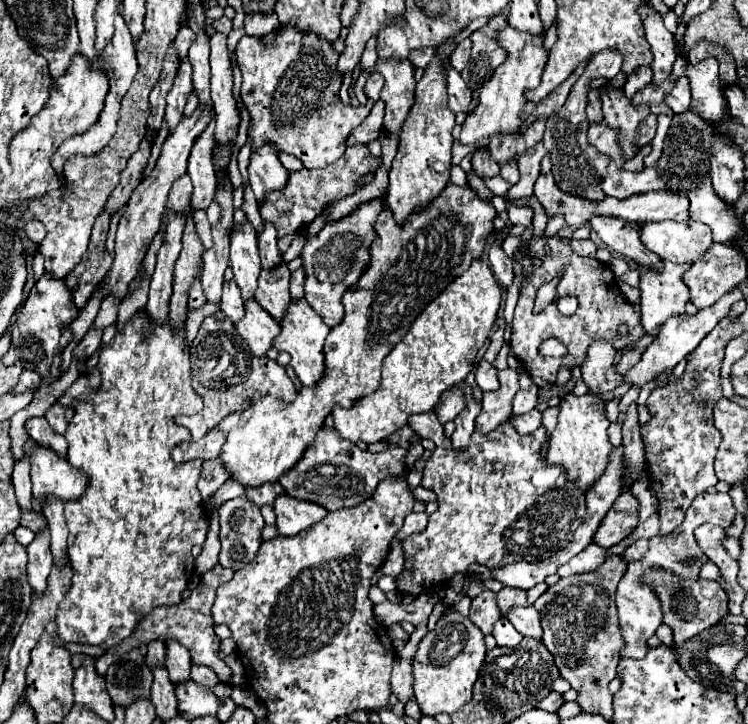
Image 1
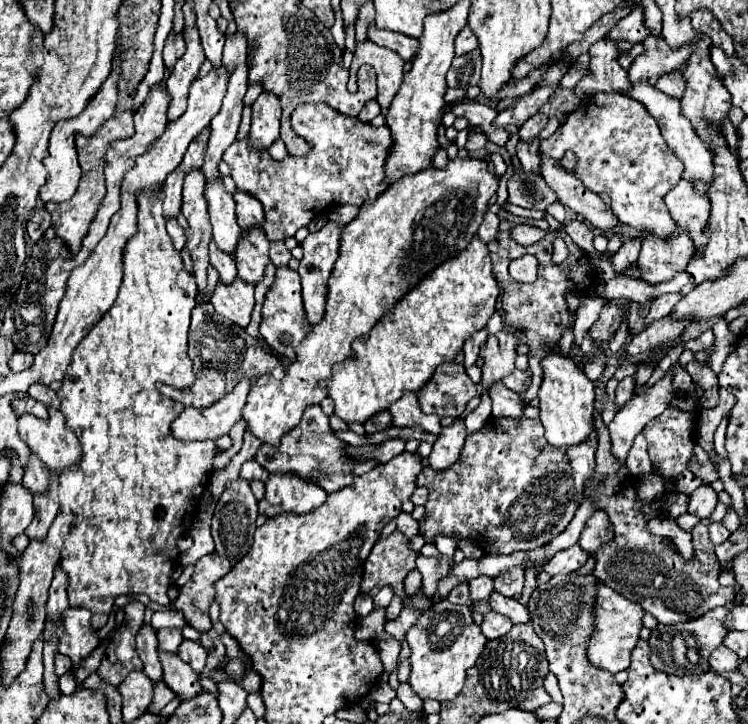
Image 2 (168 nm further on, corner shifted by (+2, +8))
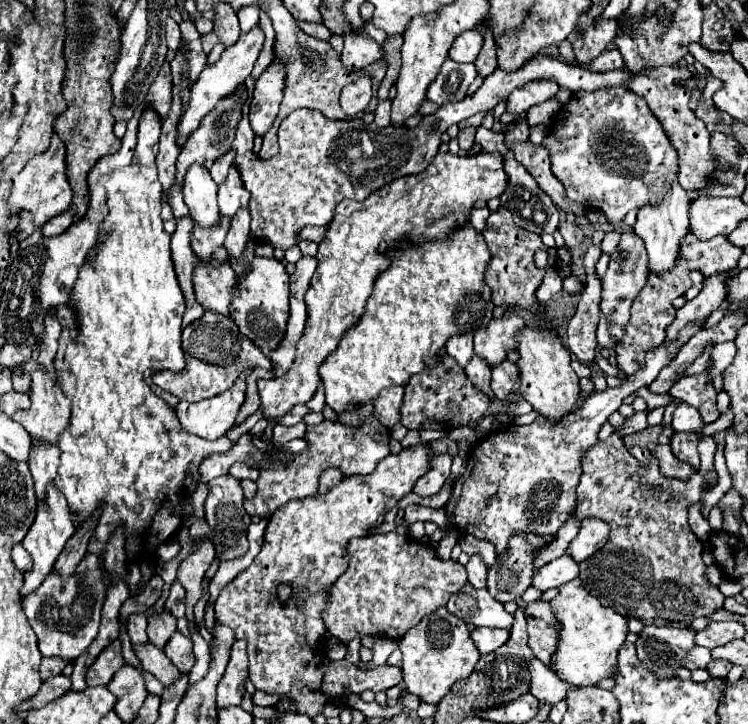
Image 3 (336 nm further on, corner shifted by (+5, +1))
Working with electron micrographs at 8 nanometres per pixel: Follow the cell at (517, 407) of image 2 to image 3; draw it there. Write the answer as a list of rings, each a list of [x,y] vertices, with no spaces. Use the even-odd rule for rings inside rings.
[[[472,356],[472,360],[464,366],[464,370],[466,370],[466,374],[468,374],[468,378],[472,380],[472,384],[476,386],[476,388],[480,388],[482,392],[486,392],[488,396],[492,396],[494,398],[494,394],[492,394],[492,388],[490,388],[490,364],[486,364],[486,360],[480,360],[480,356]]]

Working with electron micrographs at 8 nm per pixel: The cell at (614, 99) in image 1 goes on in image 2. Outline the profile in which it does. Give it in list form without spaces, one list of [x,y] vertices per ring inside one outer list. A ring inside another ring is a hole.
[[[599,41],[591,45],[591,67],[589,73],[577,83],[575,93],[579,97],[595,95],[595,93],[623,93],[631,89],[631,83],[627,79],[627,71],[617,63],[619,51],[617,43],[613,41]]]

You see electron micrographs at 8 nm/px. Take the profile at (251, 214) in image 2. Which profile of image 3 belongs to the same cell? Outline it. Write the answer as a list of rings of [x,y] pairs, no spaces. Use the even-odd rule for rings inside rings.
[[[230,166],[228,178],[218,186],[218,206],[220,206],[220,214],[222,216],[234,216],[238,208],[248,206],[248,198],[250,194],[246,192],[242,180],[240,180],[240,172],[236,166]]]

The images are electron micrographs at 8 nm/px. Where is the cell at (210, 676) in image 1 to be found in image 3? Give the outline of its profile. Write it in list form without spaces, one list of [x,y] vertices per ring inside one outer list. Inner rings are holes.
[[[178,630],[172,634],[168,644],[164,646],[166,656],[174,662],[174,666],[180,672],[188,672],[194,666],[194,654],[192,654],[192,640]]]

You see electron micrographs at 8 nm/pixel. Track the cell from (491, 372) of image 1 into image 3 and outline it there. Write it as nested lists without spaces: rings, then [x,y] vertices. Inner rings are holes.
[[[472,334],[464,336],[452,336],[446,344],[446,352],[456,358],[460,366],[464,366],[472,358]]]

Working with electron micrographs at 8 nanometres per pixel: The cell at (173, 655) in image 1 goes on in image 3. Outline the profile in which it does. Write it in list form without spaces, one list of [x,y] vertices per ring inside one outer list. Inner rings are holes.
[[[168,610],[148,616],[148,640],[156,648],[164,648],[174,630],[176,630],[176,618]]]

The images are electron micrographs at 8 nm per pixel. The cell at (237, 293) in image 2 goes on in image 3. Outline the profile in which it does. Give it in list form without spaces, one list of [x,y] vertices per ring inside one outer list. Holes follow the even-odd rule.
[[[198,258],[198,266],[192,274],[192,284],[200,306],[230,316],[228,306],[234,294],[232,290],[236,286],[236,272],[230,268],[228,262],[212,266],[210,262]]]

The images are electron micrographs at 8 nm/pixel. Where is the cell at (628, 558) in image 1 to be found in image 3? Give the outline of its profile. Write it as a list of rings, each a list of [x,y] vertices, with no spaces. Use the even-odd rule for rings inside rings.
[[[612,432],[606,440],[598,440],[592,448],[588,448],[588,450],[584,452],[584,456],[582,456],[582,476],[580,476],[580,484],[578,484],[576,516],[578,516],[578,518],[600,518],[600,520],[604,520],[604,522],[610,526],[610,538],[608,538],[608,542],[604,544],[604,548],[600,548],[596,554],[592,554],[592,556],[586,558],[584,562],[580,562],[580,580],[582,580],[584,588],[586,588],[586,592],[592,594],[592,596],[596,596],[596,598],[600,600],[600,604],[604,604],[604,606],[608,606],[608,608],[620,612],[624,618],[638,618],[638,620],[642,620],[644,624],[654,624],[654,626],[686,628],[694,618],[710,616],[712,612],[720,610],[722,604],[724,604],[724,596],[722,596],[722,592],[718,590],[718,586],[712,586],[712,584],[708,582],[708,578],[704,576],[706,566],[704,566],[704,562],[702,562],[702,544],[700,544],[700,540],[692,534],[692,530],[688,528],[688,506],[694,504],[696,500],[700,500],[700,498],[702,498],[702,492],[704,492],[706,488],[716,486],[716,482],[718,482],[716,470],[712,470],[712,472],[706,474],[706,476],[702,476],[702,474],[692,474],[692,476],[686,478],[686,480],[666,478],[666,476],[662,476],[654,454],[650,456],[650,460],[648,460],[646,464],[638,462],[638,460],[626,450],[622,438],[620,438],[616,432]]]

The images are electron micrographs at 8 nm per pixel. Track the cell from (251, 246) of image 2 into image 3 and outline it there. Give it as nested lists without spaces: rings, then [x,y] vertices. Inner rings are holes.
[[[240,208],[240,212],[236,212],[236,216],[232,216],[232,226],[224,240],[228,254],[240,256],[246,248],[248,234],[250,234],[250,212],[248,212],[248,208]]]

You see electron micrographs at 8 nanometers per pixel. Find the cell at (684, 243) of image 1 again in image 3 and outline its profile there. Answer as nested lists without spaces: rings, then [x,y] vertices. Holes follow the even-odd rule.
[[[600,88],[600,92],[574,92],[572,98],[556,114],[548,136],[542,142],[550,150],[552,172],[562,182],[566,196],[584,208],[602,210],[608,222],[618,228],[632,208],[656,204],[664,198],[668,184],[678,174],[678,156],[668,142],[660,122],[652,116],[644,98],[628,88]]]

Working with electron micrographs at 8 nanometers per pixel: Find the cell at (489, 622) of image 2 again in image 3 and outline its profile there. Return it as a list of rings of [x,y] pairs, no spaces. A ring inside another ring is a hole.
[[[476,628],[472,632],[472,640],[474,640],[476,648],[480,650],[480,654],[494,652],[502,644],[506,644],[508,636],[510,636],[510,632],[504,628]]]

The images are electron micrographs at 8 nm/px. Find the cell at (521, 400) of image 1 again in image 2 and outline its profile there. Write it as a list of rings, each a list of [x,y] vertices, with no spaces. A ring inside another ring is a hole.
[[[515,369],[509,377],[503,379],[503,385],[507,385],[507,389],[511,389],[511,391],[515,391],[515,393],[523,393],[525,381],[529,381],[529,373]]]

